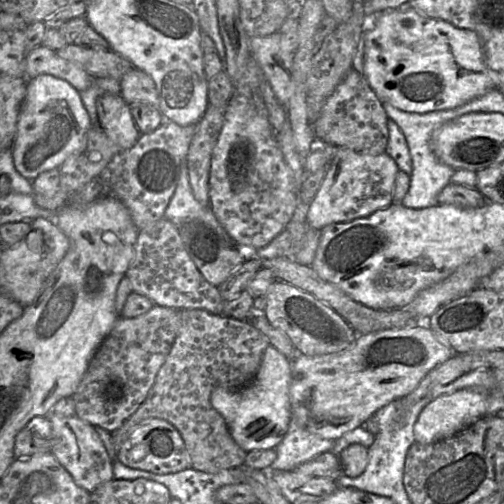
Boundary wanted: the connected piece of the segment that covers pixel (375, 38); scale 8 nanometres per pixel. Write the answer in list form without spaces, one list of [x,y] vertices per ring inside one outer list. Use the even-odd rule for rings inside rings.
[[[409,6],[380,13],[370,24],[365,36],[364,77],[382,102],[414,113],[453,109],[494,88],[480,38],[474,31],[430,18]]]

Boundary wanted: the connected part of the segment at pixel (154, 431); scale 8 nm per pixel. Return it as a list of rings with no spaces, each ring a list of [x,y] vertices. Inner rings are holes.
[[[158,418],[138,425],[117,451],[116,460],[127,467],[154,474],[177,473],[190,468],[190,458],[180,433],[169,422]]]

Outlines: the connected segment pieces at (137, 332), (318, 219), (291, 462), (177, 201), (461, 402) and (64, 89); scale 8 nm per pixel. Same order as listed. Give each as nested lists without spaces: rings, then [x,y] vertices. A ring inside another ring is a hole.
[[[157,305],[135,318],[120,316],[95,352],[73,395],[75,415],[110,434],[145,401],[181,327],[181,309]]]
[[[339,148],[328,165],[319,190],[306,208],[307,224],[320,231],[331,223],[349,222],[386,208],[394,202],[395,179],[399,171],[394,159],[385,152],[370,155]]]
[[[291,418],[283,440],[275,447],[277,456],[269,471],[293,471],[318,455],[331,452],[334,441],[308,432]]]
[[[183,165],[175,192],[165,210],[163,218],[178,228],[190,220],[198,220],[209,226],[219,226],[209,205],[198,202],[192,192],[188,169]]]
[[[462,389],[432,400],[419,414],[414,425],[415,441],[430,444],[450,437],[487,415],[486,391]]]
[[[42,74],[26,82],[26,95],[21,105],[16,125],[16,134],[11,146],[13,163],[17,172],[27,180],[34,180],[42,172],[59,168],[65,160],[86,145],[86,133],[91,121],[80,92],[67,81],[52,75]]]

